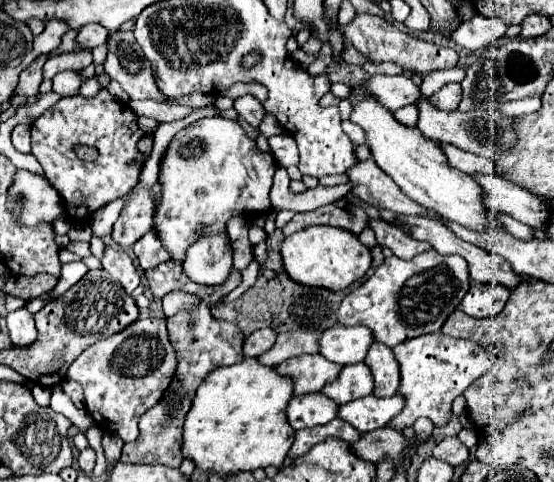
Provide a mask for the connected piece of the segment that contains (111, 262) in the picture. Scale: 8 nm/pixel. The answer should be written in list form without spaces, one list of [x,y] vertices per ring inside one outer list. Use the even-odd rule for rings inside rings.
[[[106,247],[104,257],[102,257],[102,265],[126,289],[126,293],[132,293],[140,285],[140,275],[138,275],[138,271],[126,251]]]

